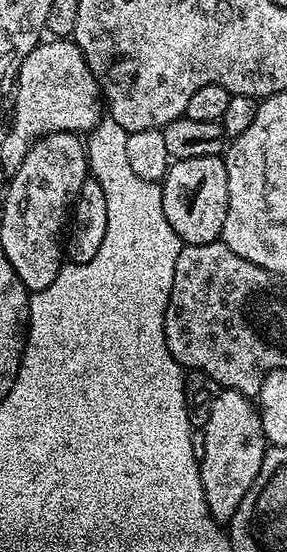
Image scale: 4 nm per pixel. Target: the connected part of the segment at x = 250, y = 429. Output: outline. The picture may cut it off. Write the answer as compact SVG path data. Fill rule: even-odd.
M220 390L209 409L207 424L201 428L201 435L203 443L201 439L199 476L205 501L216 521L227 521L233 513L237 513L241 497L245 497L253 481L257 481L263 454L269 446L263 435L256 404L240 391Z

